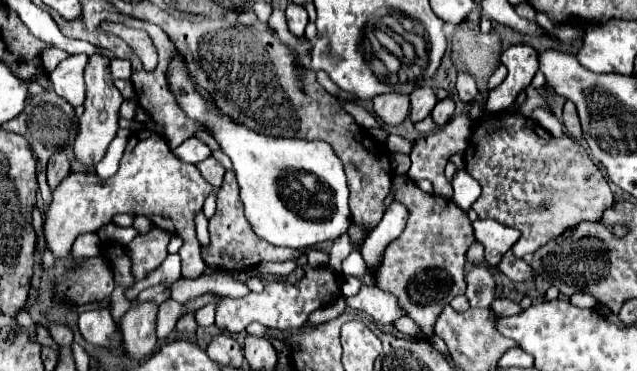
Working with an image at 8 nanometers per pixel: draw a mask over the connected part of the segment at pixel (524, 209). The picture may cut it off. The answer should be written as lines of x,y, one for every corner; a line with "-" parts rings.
505,109
497,113
483,113
475,123
469,135
469,145
465,149
465,171
479,181
481,197
473,203
479,219
495,219
507,227
515,227
521,231
519,241
513,247
515,257
525,257
535,253
539,247
547,245
551,239
563,235
567,229
575,229
581,221
601,221
603,211
613,207
615,199
605,181
599,167
591,161
587,151
569,137
567,133
561,137
545,131
537,121
521,111

